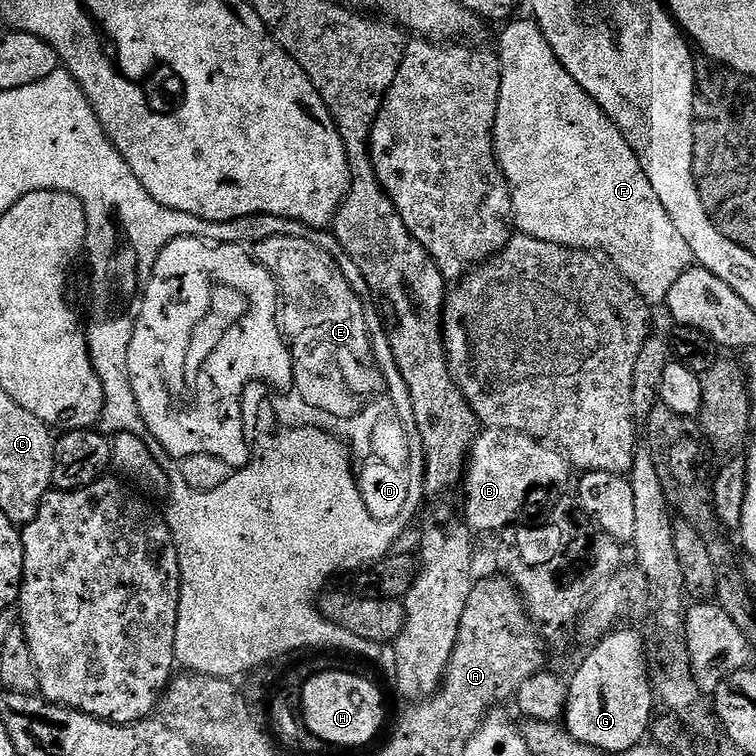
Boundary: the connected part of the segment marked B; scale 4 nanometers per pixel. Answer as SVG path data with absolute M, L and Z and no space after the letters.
M490 428L481 431L472 443L472 452L462 481L462 519L473 533L500 532L520 512L535 488L556 488L568 480L568 457L558 448L521 432Z

